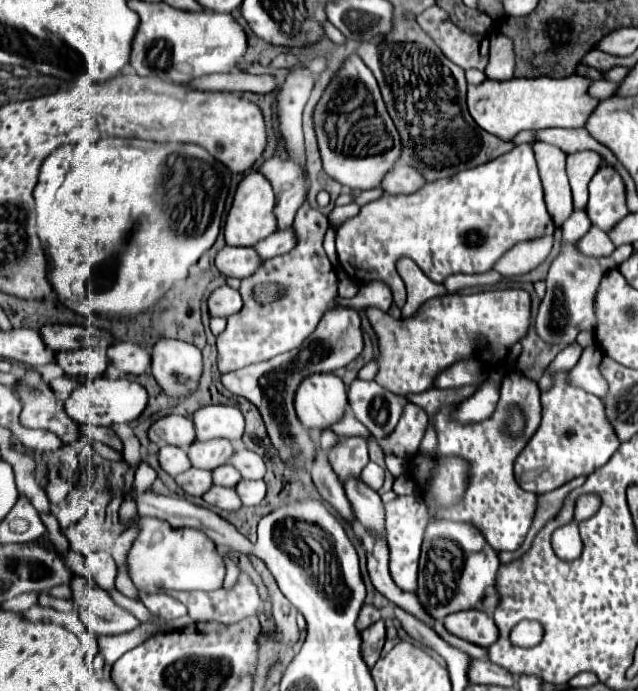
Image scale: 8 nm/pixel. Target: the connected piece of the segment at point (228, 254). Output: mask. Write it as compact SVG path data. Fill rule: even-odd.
M224 246L216 254L214 262L224 276L240 280L252 276L262 266L262 258L254 248L234 248L234 246Z

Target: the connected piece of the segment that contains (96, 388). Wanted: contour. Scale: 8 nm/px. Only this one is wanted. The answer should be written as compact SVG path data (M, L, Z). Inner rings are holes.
M106 376L86 380L78 386L70 398L64 402L66 414L78 424L94 424L94 426L112 426L112 424L130 424L134 422L148 404L146 388L130 378L116 378L110 380Z

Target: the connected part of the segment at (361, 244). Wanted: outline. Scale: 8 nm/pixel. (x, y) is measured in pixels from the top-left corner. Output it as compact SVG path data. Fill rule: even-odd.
M520 144L520 146L512 148L510 152L498 156L498 158L494 158L494 160L490 160L490 162L478 166L478 168L470 168L470 170L466 170L466 172L458 172L456 176L446 178L446 180L428 182L424 188L420 188L420 192L414 192L414 194L408 194L408 196L404 196L404 194L398 194L398 196L384 194L380 200L374 200L374 202L362 206L362 210L360 210L358 216L348 218L346 222L342 222L342 224L338 226L338 230L336 230L336 250L338 250L338 256L340 256L342 268L346 270L346 274L348 274L352 280L358 280L358 282L382 280L382 282L386 282L386 284L392 288L394 304L396 304L398 308L402 308L407 297L402 278L394 272L394 266L396 266L396 260L398 260L398 258L402 258L402 256L412 258L428 278L432 278L434 282L442 282L446 276L458 274L458 272L462 272L462 274L482 274L482 272L488 272L488 270L492 270L492 266L496 264L496 260L498 260L504 252L508 252L514 244L524 242L524 240L536 240L536 238L542 238L542 236L552 236L554 230L556 230L556 224L554 224L554 220L550 218L550 214L548 214L548 210L546 210L546 204L544 204L544 191L540 181L537 163L534 159L534 152L532 152L532 146L530 146L530 144Z

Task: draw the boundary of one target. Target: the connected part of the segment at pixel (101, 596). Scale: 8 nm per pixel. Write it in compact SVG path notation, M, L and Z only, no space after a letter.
M74 576L72 580L72 602L76 604L80 620L92 628L96 634L122 634L134 630L140 622L120 606L94 582L84 576Z

